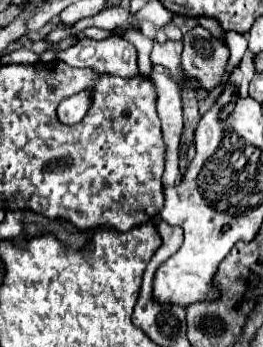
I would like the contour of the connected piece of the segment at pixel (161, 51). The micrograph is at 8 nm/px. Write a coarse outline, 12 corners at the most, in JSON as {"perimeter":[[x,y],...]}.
{"perimeter":[[182,41],[154,43],[152,63],[166,67],[178,87],[192,83],[206,99],[200,83],[180,65]]}

